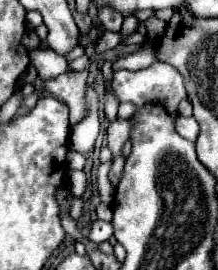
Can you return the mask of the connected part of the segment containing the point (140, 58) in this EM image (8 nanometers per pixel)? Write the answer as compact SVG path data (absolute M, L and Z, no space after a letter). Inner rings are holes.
M150 44L146 50L140 49L138 52L132 53L126 57L120 58L116 60L112 64L112 70L119 70L119 69L143 69L147 68L152 64L152 62L156 62L156 46ZM153 52L153 56L152 56Z

